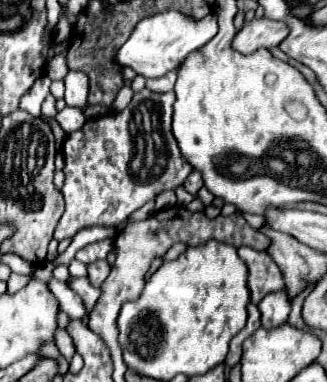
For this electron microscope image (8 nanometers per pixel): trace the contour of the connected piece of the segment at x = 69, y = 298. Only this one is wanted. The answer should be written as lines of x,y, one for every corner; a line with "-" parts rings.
55,277
49,279
49,289
53,291
53,295
57,297
57,301
61,303
61,309
71,317
71,319
83,319
87,317
87,309
85,305
81,305
81,299
77,297
77,293
73,293
67,283
57,281

